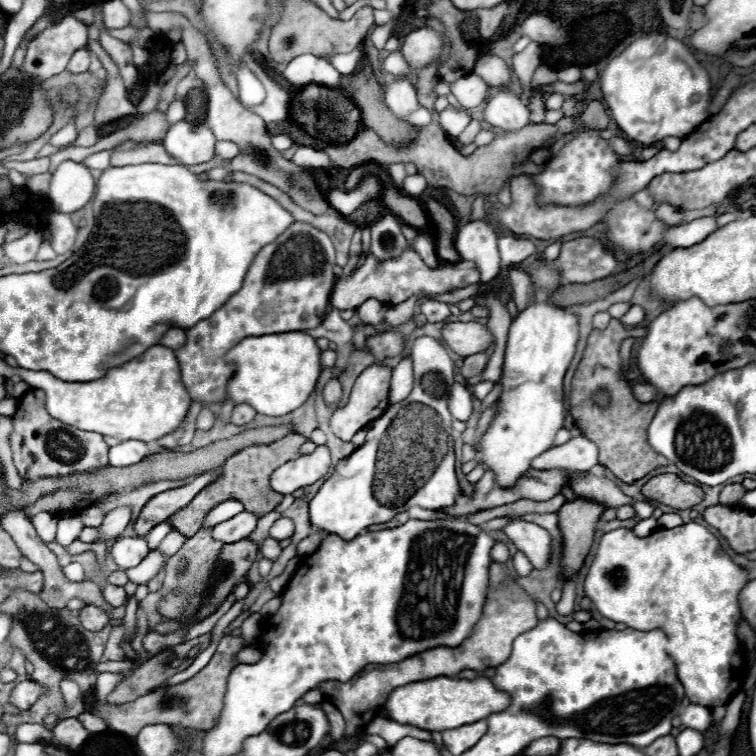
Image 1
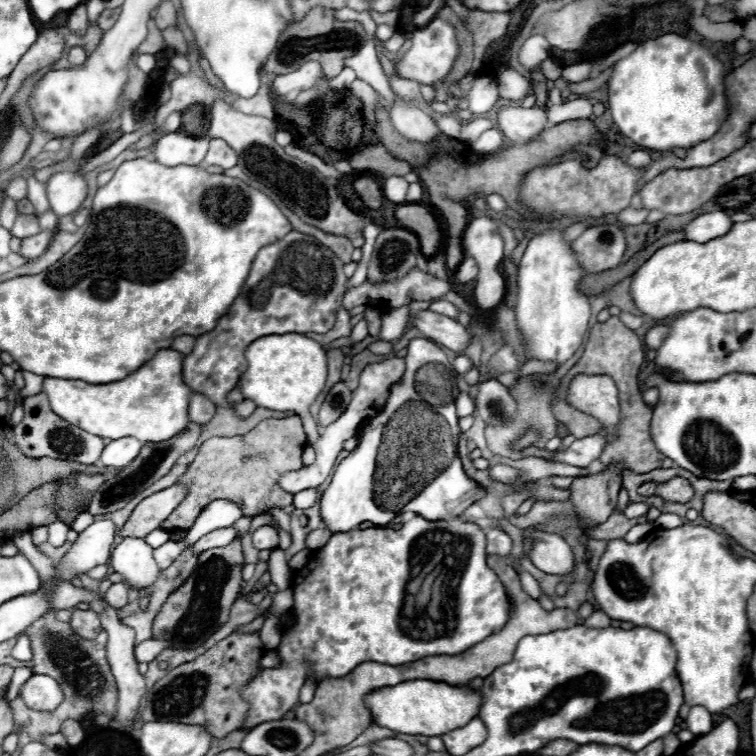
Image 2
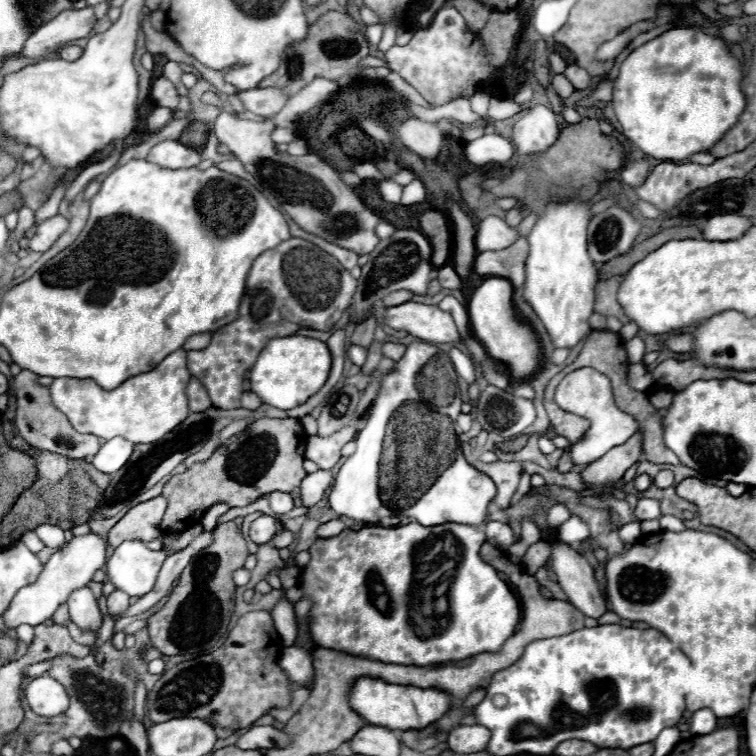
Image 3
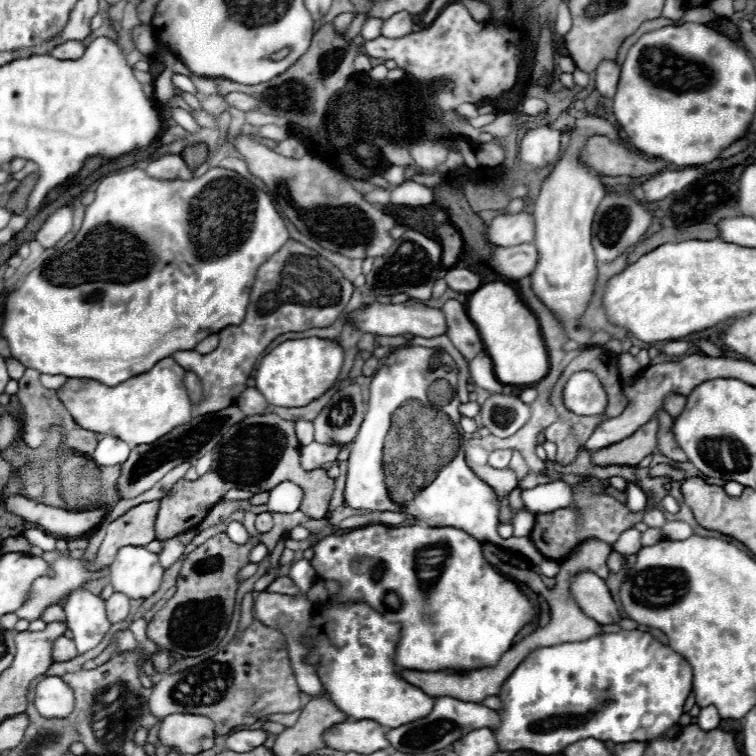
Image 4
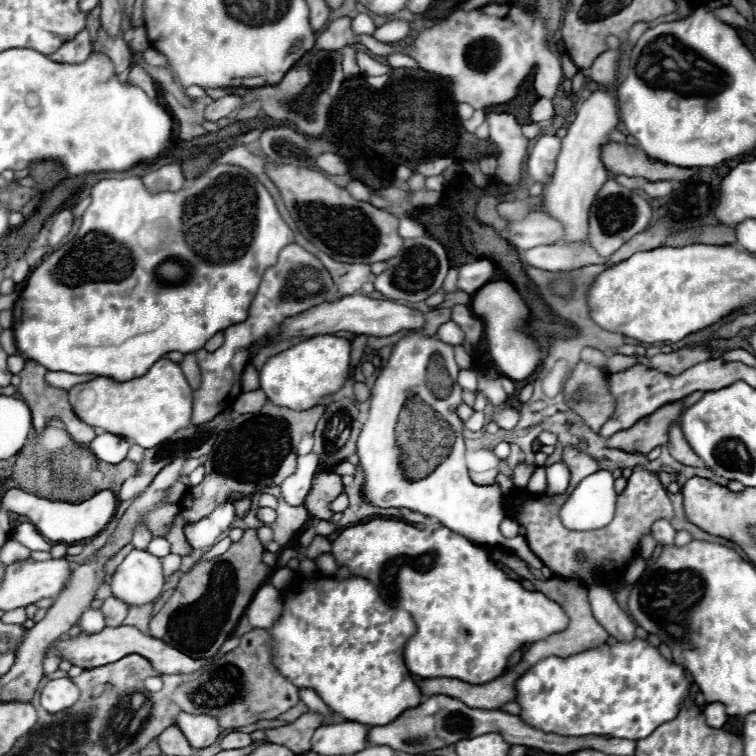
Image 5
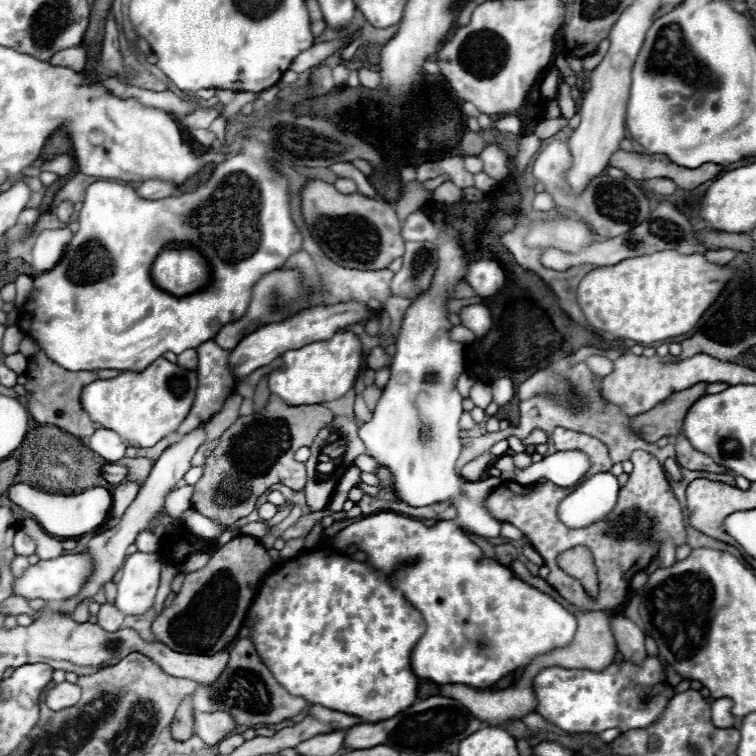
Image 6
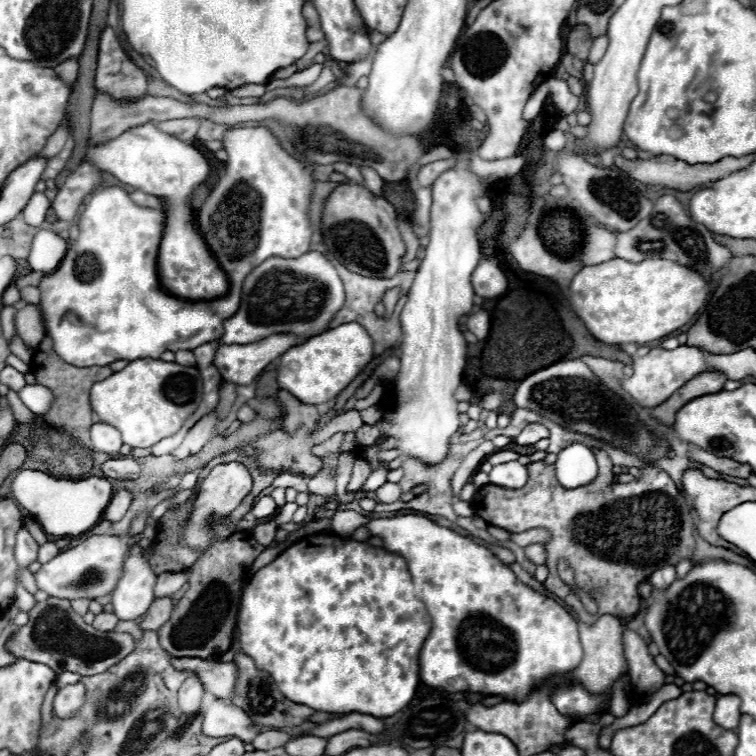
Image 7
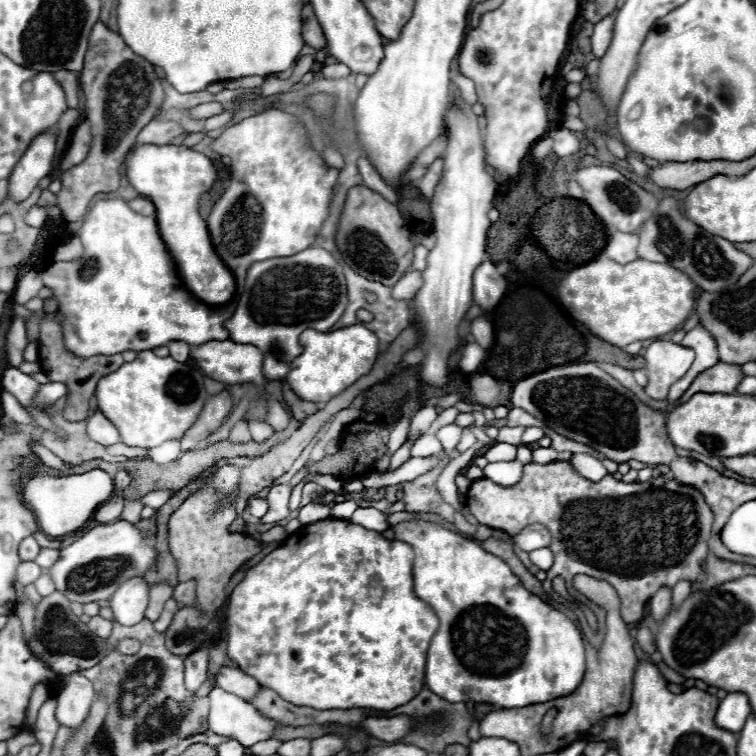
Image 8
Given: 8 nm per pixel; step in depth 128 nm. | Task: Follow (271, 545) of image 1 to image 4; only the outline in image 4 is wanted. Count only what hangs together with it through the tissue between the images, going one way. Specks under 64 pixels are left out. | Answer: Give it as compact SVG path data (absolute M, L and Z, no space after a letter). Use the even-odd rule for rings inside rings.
M262 512L256 516L256 532L258 534L264 534L264 532L270 532L272 530L272 514L268 512Z

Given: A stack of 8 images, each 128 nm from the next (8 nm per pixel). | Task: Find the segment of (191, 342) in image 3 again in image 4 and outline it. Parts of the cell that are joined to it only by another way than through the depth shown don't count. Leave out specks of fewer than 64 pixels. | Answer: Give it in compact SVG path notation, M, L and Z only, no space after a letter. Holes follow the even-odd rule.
M210 334L210 336L206 336L204 340L200 340L196 346L194 346L194 350L196 352L200 352L200 354L208 354L208 352L212 352L216 346L218 346L218 334Z

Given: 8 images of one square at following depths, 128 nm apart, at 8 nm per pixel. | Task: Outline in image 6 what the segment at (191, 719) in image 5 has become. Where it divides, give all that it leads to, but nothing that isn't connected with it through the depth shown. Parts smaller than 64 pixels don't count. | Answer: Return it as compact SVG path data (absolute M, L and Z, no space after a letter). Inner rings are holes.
M196 712L194 714L194 734L206 746L218 744L234 728L236 728L236 724L228 712Z

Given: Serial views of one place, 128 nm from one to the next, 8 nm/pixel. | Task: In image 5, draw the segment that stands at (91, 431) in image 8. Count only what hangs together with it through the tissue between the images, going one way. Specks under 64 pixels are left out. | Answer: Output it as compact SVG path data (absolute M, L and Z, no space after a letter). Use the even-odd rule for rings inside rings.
M104 432L104 434L96 436L94 442L92 442L88 448L92 450L92 454L94 454L98 460L108 462L108 464L118 464L118 462L122 462L122 460L126 458L130 444L128 444L126 440L114 436L114 434Z

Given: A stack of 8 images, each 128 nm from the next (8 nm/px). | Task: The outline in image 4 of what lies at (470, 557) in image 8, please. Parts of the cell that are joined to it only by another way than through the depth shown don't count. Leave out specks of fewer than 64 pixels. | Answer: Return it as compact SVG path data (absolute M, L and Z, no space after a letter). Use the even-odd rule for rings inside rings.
M370 524L342 536L326 536L314 544L312 550L314 558L310 564L316 574L322 580L334 580L340 584L340 592L330 596L330 602L364 602L380 614L394 614L394 620L400 624L394 664L400 668L472 670L480 666L494 666L512 646L514 636L538 614L518 586L500 576L482 556L482 542L460 528Z

